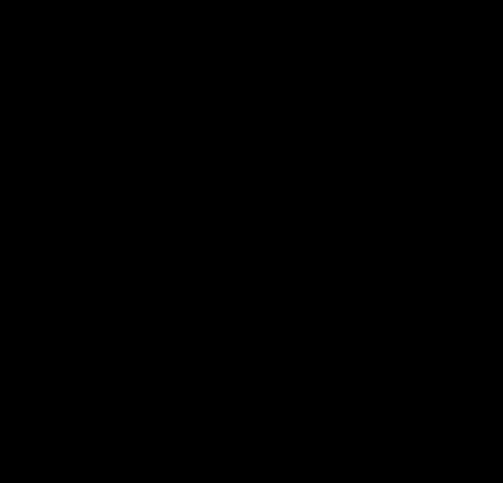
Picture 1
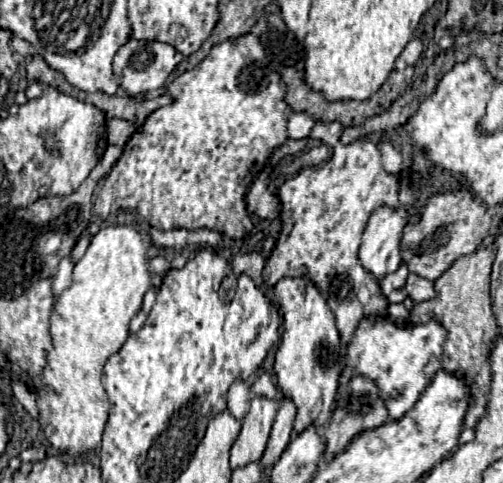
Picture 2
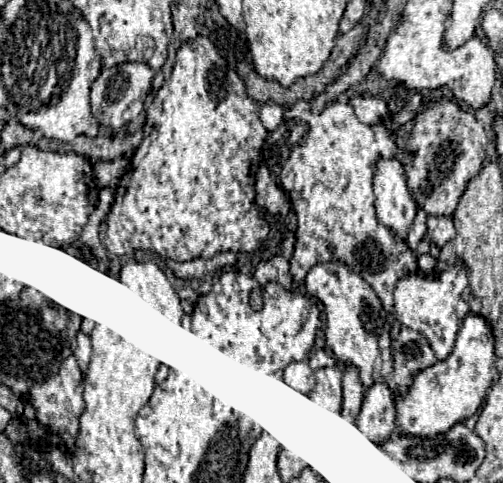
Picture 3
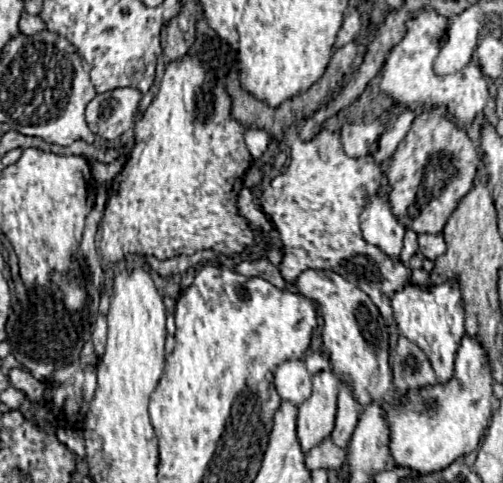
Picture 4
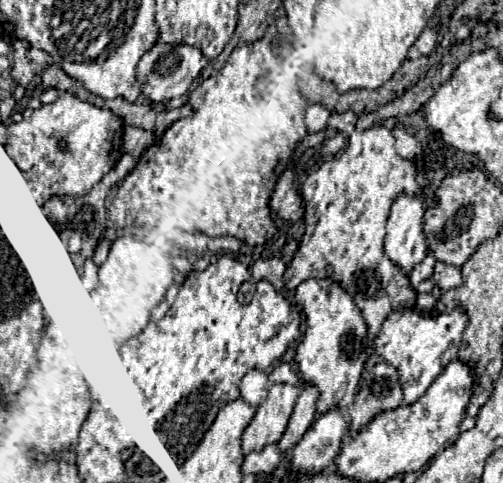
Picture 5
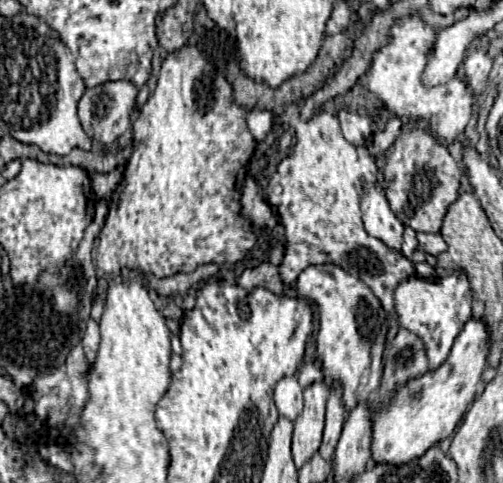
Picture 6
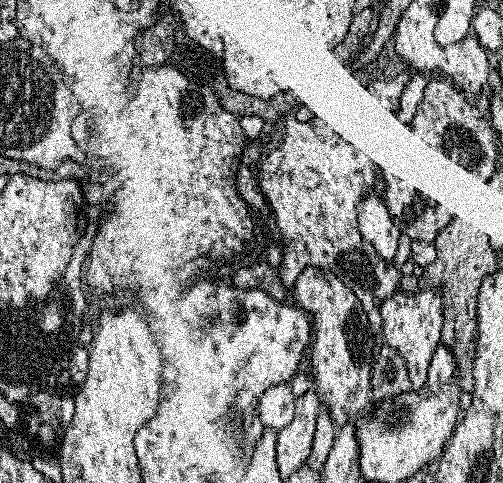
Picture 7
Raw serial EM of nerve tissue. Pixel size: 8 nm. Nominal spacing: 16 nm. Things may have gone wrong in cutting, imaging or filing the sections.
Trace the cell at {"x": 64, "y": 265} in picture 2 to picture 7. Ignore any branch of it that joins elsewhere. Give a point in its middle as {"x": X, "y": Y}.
{"x": 79, "y": 366}

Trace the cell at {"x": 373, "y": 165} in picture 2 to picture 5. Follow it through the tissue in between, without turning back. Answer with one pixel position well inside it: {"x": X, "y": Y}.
{"x": 348, "y": 200}

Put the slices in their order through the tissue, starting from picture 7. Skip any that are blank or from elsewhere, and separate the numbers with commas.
7, 4, 6, 3, 5, 2

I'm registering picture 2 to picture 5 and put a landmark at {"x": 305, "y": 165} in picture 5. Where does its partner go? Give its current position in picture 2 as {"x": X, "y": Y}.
{"x": 283, "y": 169}

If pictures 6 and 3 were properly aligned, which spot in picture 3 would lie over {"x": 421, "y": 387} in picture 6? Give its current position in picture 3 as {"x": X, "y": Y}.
{"x": 435, "y": 373}

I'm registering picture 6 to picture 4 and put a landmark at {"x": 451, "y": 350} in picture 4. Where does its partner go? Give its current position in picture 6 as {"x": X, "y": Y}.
{"x": 452, "y": 335}

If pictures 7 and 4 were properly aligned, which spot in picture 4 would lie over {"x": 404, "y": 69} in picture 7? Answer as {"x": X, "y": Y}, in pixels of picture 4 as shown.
{"x": 390, "y": 105}

